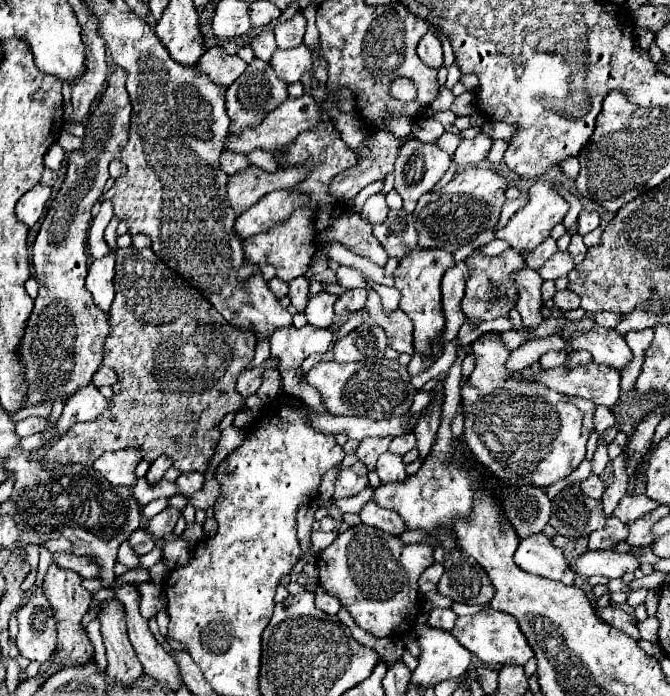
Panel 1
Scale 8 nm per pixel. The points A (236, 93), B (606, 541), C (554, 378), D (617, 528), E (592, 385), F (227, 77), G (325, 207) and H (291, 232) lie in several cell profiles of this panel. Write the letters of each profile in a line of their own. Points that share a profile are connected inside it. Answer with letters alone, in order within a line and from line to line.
A
B D
C E
F
G H

